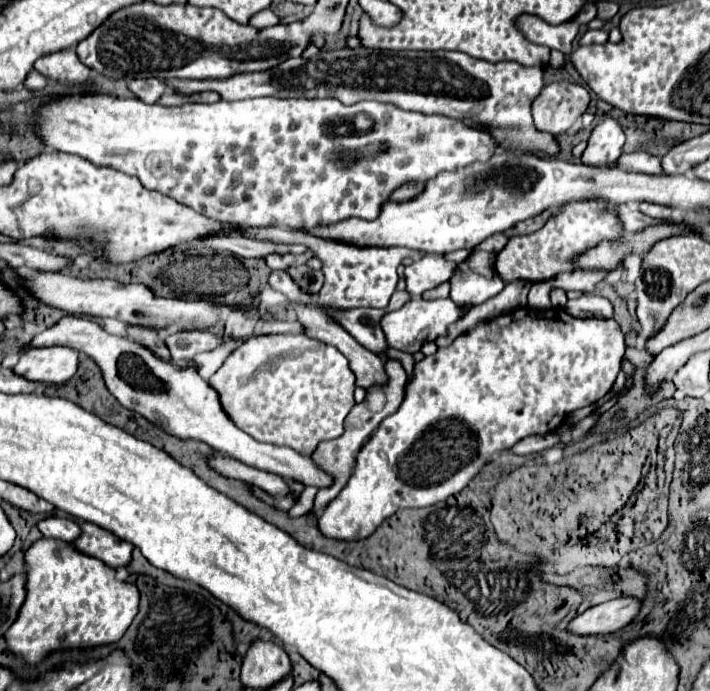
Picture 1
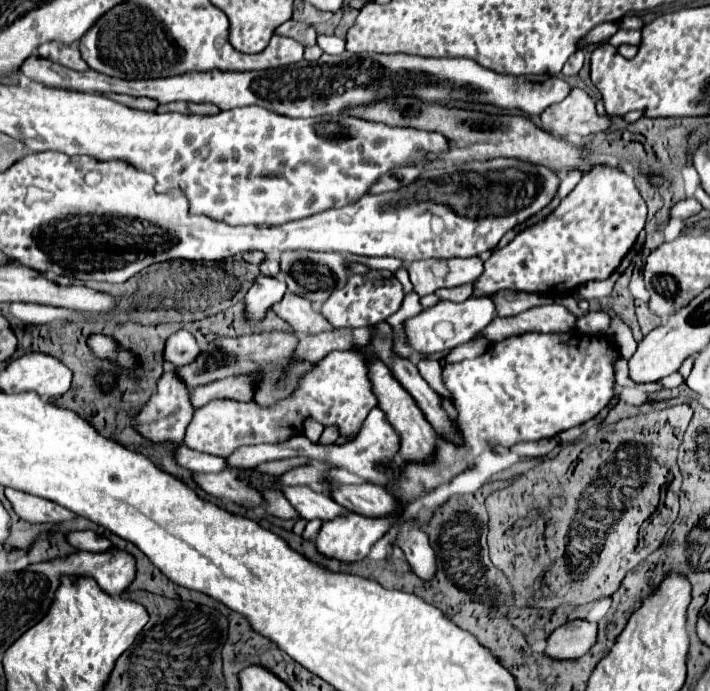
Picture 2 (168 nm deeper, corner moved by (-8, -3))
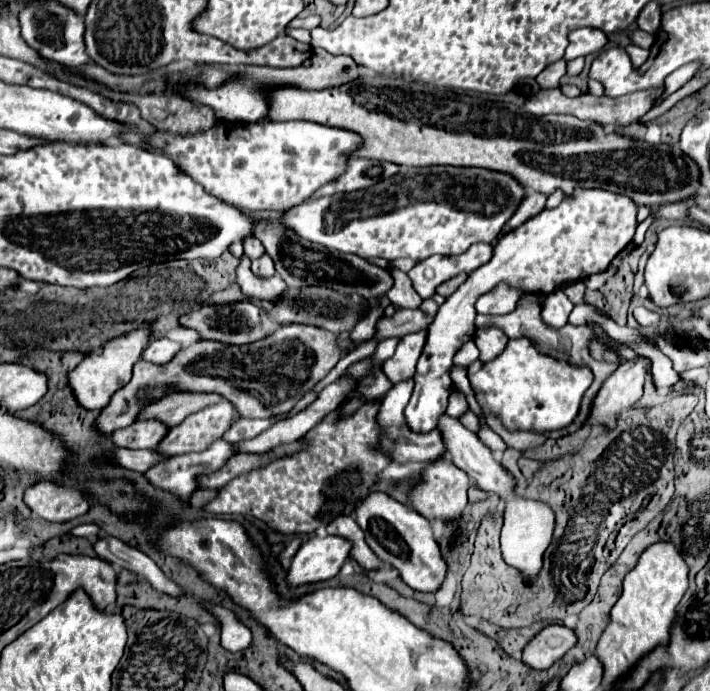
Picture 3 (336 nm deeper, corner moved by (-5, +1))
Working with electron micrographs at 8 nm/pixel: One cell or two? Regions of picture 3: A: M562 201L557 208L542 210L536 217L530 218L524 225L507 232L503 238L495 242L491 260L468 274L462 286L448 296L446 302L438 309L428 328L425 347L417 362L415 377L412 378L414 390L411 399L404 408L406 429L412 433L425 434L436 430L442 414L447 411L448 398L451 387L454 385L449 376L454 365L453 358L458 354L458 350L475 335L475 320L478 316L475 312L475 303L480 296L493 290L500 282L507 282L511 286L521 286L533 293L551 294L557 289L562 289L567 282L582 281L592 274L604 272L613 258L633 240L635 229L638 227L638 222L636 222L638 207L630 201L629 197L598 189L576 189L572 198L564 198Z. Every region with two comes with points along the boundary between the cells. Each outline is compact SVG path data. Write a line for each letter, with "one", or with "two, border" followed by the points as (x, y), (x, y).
A: one

